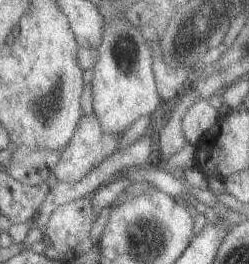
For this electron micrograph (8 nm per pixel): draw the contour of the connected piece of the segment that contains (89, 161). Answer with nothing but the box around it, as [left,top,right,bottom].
[52,115,119,186]

